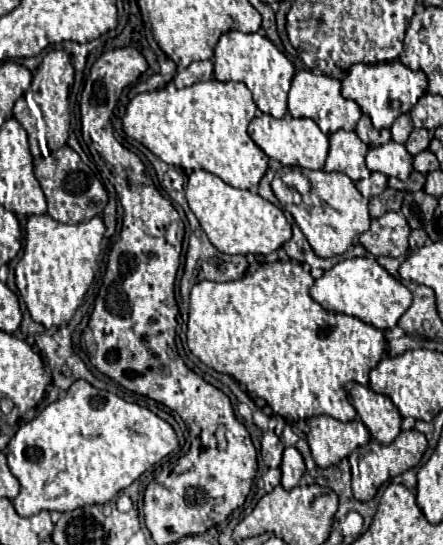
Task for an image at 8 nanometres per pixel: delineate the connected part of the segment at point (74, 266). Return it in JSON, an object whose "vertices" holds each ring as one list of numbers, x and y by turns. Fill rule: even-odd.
{"vertices":[[48,214,30,216,26,222,24,256,16,266,16,286,28,306,34,322,52,328,66,326,98,270,100,242,104,236,104,222,100,216,82,224,62,224]]}

